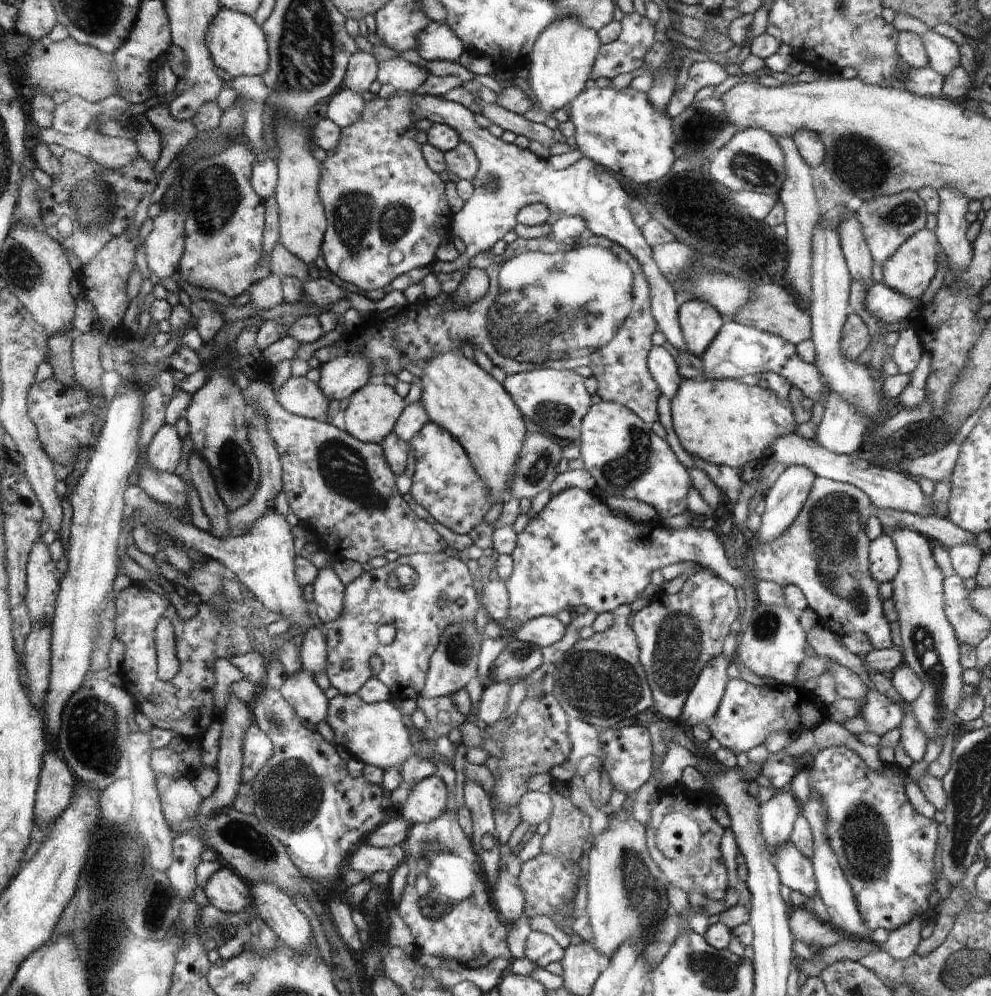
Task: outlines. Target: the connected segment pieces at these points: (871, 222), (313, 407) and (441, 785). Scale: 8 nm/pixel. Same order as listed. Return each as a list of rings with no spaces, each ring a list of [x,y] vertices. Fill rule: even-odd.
[[[904,191],[893,195],[878,195],[865,200],[856,214],[863,228],[872,258],[883,262],[915,232],[924,229],[927,210],[917,191]]]
[[[290,377],[279,389],[277,400],[295,415],[327,422],[328,402],[318,385],[306,377]]]
[[[432,775],[417,782],[398,811],[411,825],[436,819],[448,808],[449,789],[441,777]]]

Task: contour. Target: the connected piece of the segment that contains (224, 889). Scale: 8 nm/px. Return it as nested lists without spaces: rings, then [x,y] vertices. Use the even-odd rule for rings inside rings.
[[[220,867],[204,885],[209,904],[225,913],[237,913],[252,902],[250,884],[236,871]]]

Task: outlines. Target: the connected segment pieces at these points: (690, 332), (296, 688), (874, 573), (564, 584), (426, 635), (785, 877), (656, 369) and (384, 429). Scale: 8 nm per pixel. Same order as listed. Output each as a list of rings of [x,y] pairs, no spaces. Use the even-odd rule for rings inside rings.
[[[699,298],[680,302],[679,323],[690,354],[700,356],[716,338],[725,321],[717,308]]]
[[[300,667],[293,672],[279,691],[293,705],[297,715],[307,727],[316,729],[317,722],[325,721],[329,700],[308,669]]]
[[[882,534],[869,544],[869,573],[880,585],[890,582],[900,566],[899,554],[894,541]]]
[[[565,488],[565,489],[564,489],[564,490],[561,490],[561,491],[560,491],[560,492],[558,492],[558,493],[557,493],[557,494],[555,494],[555,495],[552,495],[552,496],[551,496],[551,497],[550,497],[550,500],[549,500],[549,502],[548,502],[548,504],[546,504],[546,507],[545,507],[545,508],[544,508],[544,510],[543,510],[543,511],[542,511],[542,512],[540,512],[540,514],[539,514],[539,516],[536,516],[536,518],[534,518],[534,519],[533,519],[533,520],[532,520],[532,521],[528,521],[528,524],[527,524],[527,526],[526,526],[526,528],[525,528],[525,529],[524,529],[524,531],[523,531],[523,532],[521,532],[521,533],[520,533],[520,534],[517,534],[517,541],[516,541],[516,544],[517,544],[517,547],[516,547],[516,548],[515,548],[515,549],[514,549],[514,550],[513,550],[513,551],[512,551],[512,552],[511,552],[511,554],[510,554],[510,555],[511,555],[511,557],[512,557],[512,558],[513,558],[513,571],[512,571],[512,572],[511,572],[511,575],[510,575],[510,576],[509,576],[509,577],[508,577],[508,580],[505,580],[505,585],[506,585],[506,588],[507,588],[507,589],[508,589],[508,592],[509,592],[509,611],[508,611],[508,614],[507,614],[507,616],[506,616],[506,617],[505,617],[505,618],[504,618],[504,619],[503,619],[503,620],[502,620],[502,621],[500,621],[500,622],[499,622],[499,623],[500,623],[500,624],[501,624],[501,625],[502,625],[502,626],[503,626],[503,624],[504,624],[504,623],[503,623],[503,621],[504,621],[504,620],[505,620],[505,619],[506,619],[506,618],[516,618],[516,620],[518,620],[518,626],[520,626],[520,625],[521,625],[521,624],[524,624],[524,622],[526,622],[526,621],[527,621],[527,620],[530,620],[530,619],[533,619],[533,618],[534,618],[534,617],[539,617],[539,616],[542,616],[542,615],[546,615],[546,616],[556,616],[556,615],[557,615],[557,614],[558,614],[558,612],[560,612],[560,611],[561,611],[561,610],[564,610],[564,608],[568,608],[568,606],[573,606],[573,609],[574,609],[574,608],[576,608],[576,607],[577,607],[577,606],[586,606],[586,608],[588,608],[588,609],[590,609],[590,610],[592,610],[592,609],[594,609],[594,610],[595,610],[595,611],[596,611],[596,612],[597,612],[597,613],[598,613],[598,614],[600,614],[600,613],[608,613],[608,612],[610,612],[610,613],[612,613],[612,612],[613,612],[613,610],[614,610],[614,609],[615,609],[615,608],[618,608],[618,606],[620,606],[620,605],[630,605],[630,604],[632,604],[632,602],[634,602],[634,601],[635,601],[635,600],[638,600],[638,599],[639,599],[639,598],[640,598],[640,595],[641,595],[641,594],[642,594],[642,592],[644,592],[644,590],[646,590],[646,586],[648,586],[648,584],[650,584],[650,582],[651,582],[651,572],[652,572],[652,571],[653,571],[653,570],[654,570],[654,569],[661,569],[661,568],[662,568],[662,567],[665,567],[665,566],[666,566],[666,565],[671,565],[671,564],[674,564],[674,563],[686,563],[686,562],[688,562],[688,563],[695,563],[695,564],[696,564],[696,565],[697,565],[697,566],[699,566],[699,568],[709,568],[709,569],[710,569],[710,570],[711,570],[711,571],[712,571],[712,572],[714,572],[714,574],[716,574],[716,576],[719,576],[719,577],[722,577],[722,580],[725,580],[725,581],[726,581],[726,582],[729,582],[729,583],[730,583],[730,584],[731,584],[731,585],[732,585],[732,586],[733,586],[733,587],[734,587],[734,588],[735,588],[735,589],[736,589],[736,588],[741,588],[741,589],[742,589],[742,591],[743,591],[743,590],[744,590],[744,589],[745,589],[745,588],[746,588],[746,587],[750,587],[750,586],[751,586],[751,585],[752,585],[752,584],[751,584],[751,582],[750,582],[750,581],[749,581],[749,579],[748,579],[748,578],[747,578],[747,577],[746,577],[746,574],[744,574],[744,572],[742,572],[742,570],[740,570],[740,569],[738,569],[738,568],[734,568],[734,567],[732,567],[732,566],[731,566],[731,565],[730,565],[730,563],[729,563],[729,559],[728,559],[728,557],[727,557],[727,556],[726,556],[726,553],[725,553],[725,552],[724,552],[724,548],[723,548],[723,547],[722,547],[722,546],[723,546],[723,544],[722,544],[722,542],[721,542],[721,540],[720,540],[720,539],[719,539],[719,538],[718,538],[718,537],[717,537],[717,536],[716,536],[716,534],[714,534],[714,532],[712,532],[712,529],[710,529],[710,530],[709,530],[709,529],[705,529],[705,528],[704,528],[704,527],[693,527],[693,526],[692,526],[692,527],[691,527],[691,528],[688,528],[688,529],[680,529],[680,530],[676,530],[676,531],[674,531],[674,530],[672,530],[672,529],[671,529],[671,527],[666,527],[666,526],[664,526],[664,525],[662,525],[662,524],[661,524],[661,523],[658,523],[658,522],[654,522],[654,523],[651,523],[651,522],[648,522],[648,523],[636,523],[636,522],[632,522],[632,521],[631,521],[631,520],[629,520],[629,519],[625,519],[625,518],[622,518],[622,517],[621,517],[621,516],[618,516],[618,515],[617,515],[617,514],[616,514],[616,513],[615,513],[615,512],[614,512],[614,511],[613,511],[613,510],[612,510],[612,509],[611,509],[611,508],[610,508],[610,507],[609,507],[609,506],[608,506],[608,505],[607,505],[607,504],[606,504],[606,503],[604,503],[604,502],[603,502],[603,501],[602,501],[602,500],[598,500],[598,498],[594,498],[594,496],[593,496],[593,494],[592,494],[592,492],[590,492],[590,491],[585,491],[585,490],[580,490],[580,488]]]
[[[416,553],[413,555],[400,555],[396,561],[388,561],[382,568],[364,571],[358,578],[345,586],[342,612],[326,624],[328,634],[327,665],[325,673],[330,684],[338,690],[339,694],[357,694],[370,679],[376,677],[385,684],[396,699],[415,703],[420,692],[423,692],[427,682],[426,673],[429,670],[429,660],[433,651],[440,644],[444,632],[451,624],[467,620],[474,621],[476,612],[480,608],[478,594],[472,586],[472,574],[462,560],[441,553]],[[446,596],[448,606],[440,608],[438,600]],[[382,624],[392,624],[395,628],[395,638],[389,644],[378,641],[377,628]]]
[[[792,841],[779,844],[773,854],[782,884],[806,894],[811,902],[817,892],[813,862]]]
[[[663,345],[653,346],[649,350],[647,365],[650,374],[658,384],[661,395],[667,396],[671,400],[676,394],[682,378],[678,374],[677,363],[670,352]]]
[[[369,380],[360,390],[357,390],[349,399],[344,415],[344,428],[350,436],[365,443],[383,444],[386,435],[393,431],[402,411],[407,405],[397,389],[381,381]]]

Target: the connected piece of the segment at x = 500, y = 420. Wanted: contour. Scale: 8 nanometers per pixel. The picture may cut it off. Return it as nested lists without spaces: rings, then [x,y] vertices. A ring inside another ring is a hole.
[[[464,349],[438,355],[432,361],[421,366],[424,369],[424,376],[418,378],[423,384],[423,394],[420,401],[425,406],[429,420],[436,423],[440,428],[446,429],[464,446],[473,467],[477,469],[477,473],[489,491],[492,505],[497,502],[504,504],[512,497],[510,490],[513,474],[516,472],[516,465],[530,424],[504,385],[496,381],[476,362],[472,362],[472,358],[468,360],[464,354]]]

